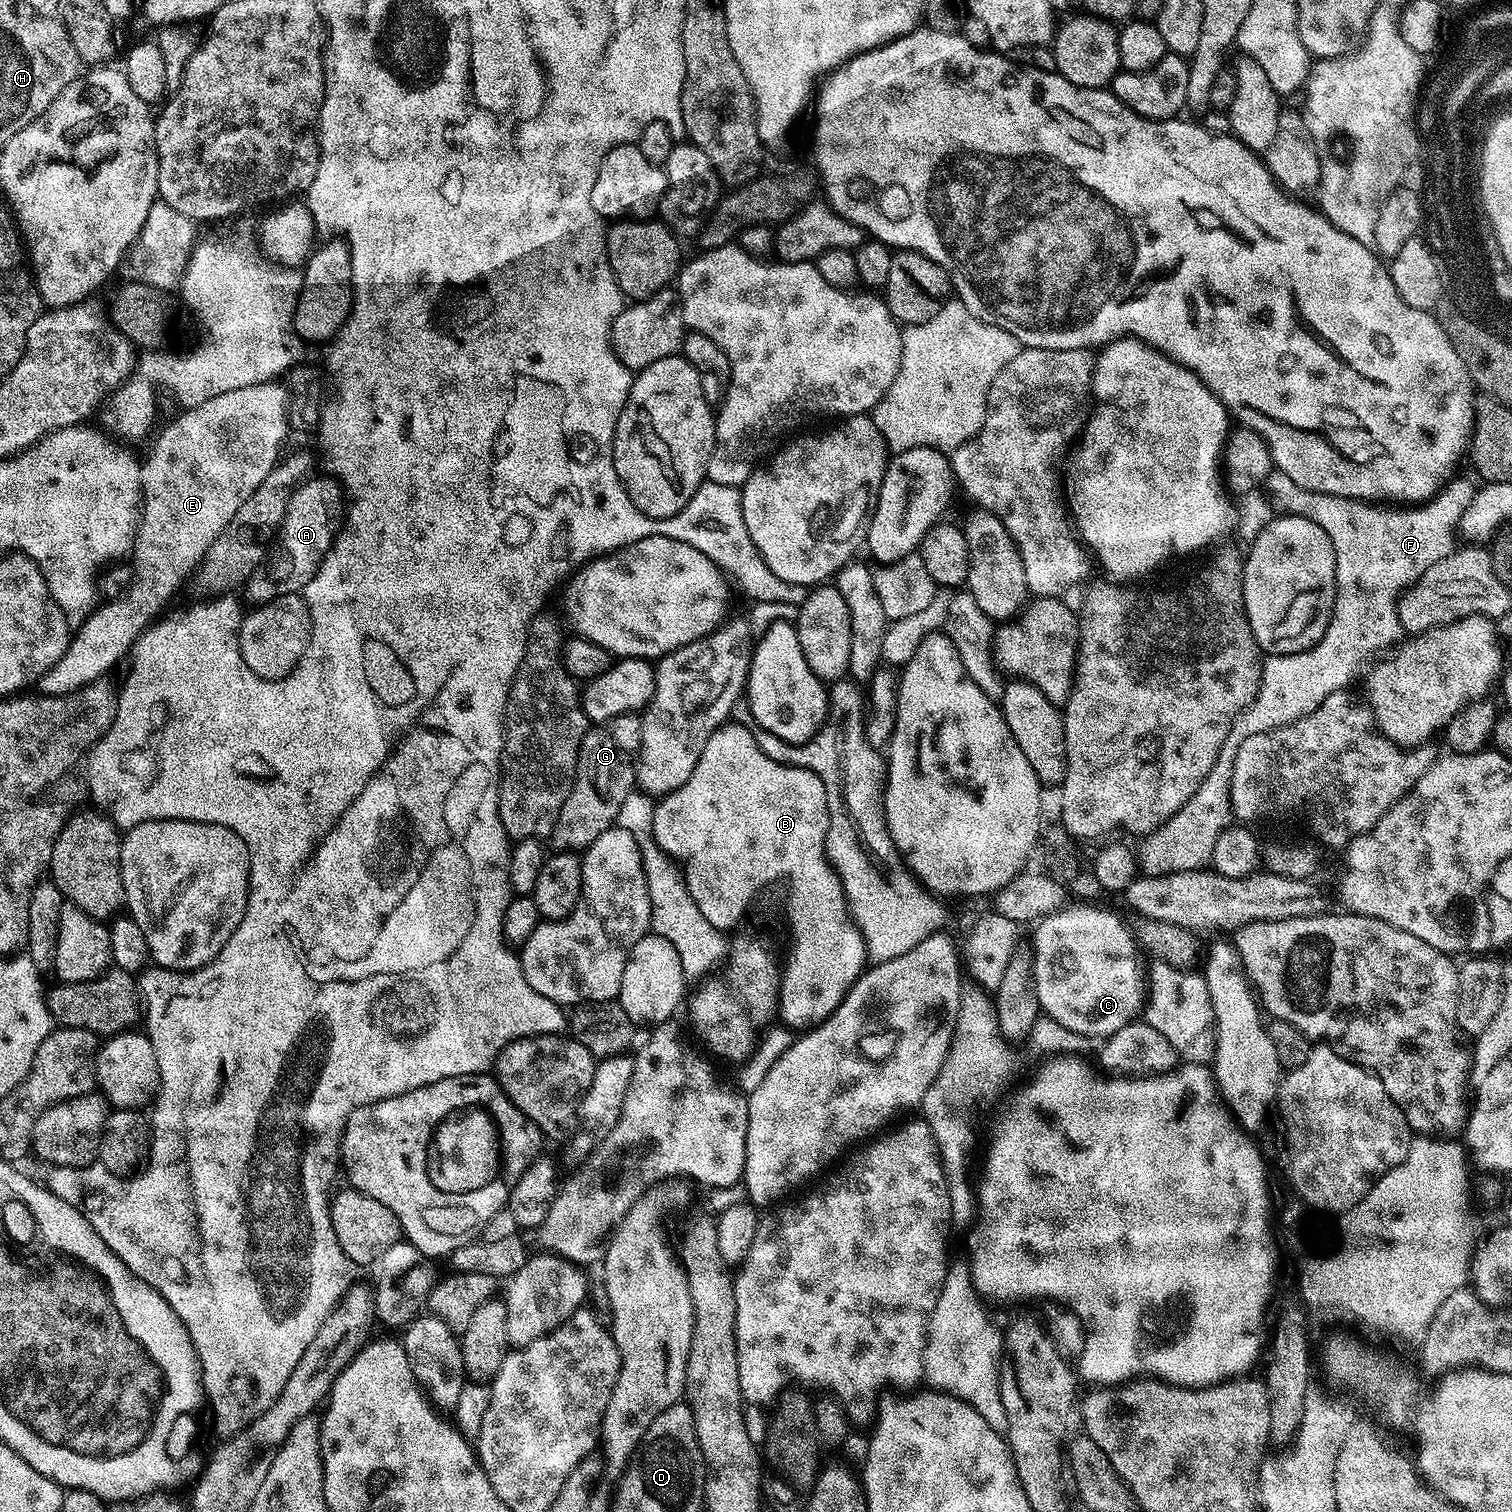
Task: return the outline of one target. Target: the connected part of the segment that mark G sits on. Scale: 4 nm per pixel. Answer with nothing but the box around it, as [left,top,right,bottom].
[550,712,640,850]

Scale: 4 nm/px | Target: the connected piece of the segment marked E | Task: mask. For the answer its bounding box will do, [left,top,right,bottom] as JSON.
[38,383,290,696]

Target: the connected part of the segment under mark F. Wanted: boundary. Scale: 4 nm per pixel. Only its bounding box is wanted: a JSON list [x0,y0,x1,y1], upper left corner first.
[1137,470,1476,877]

